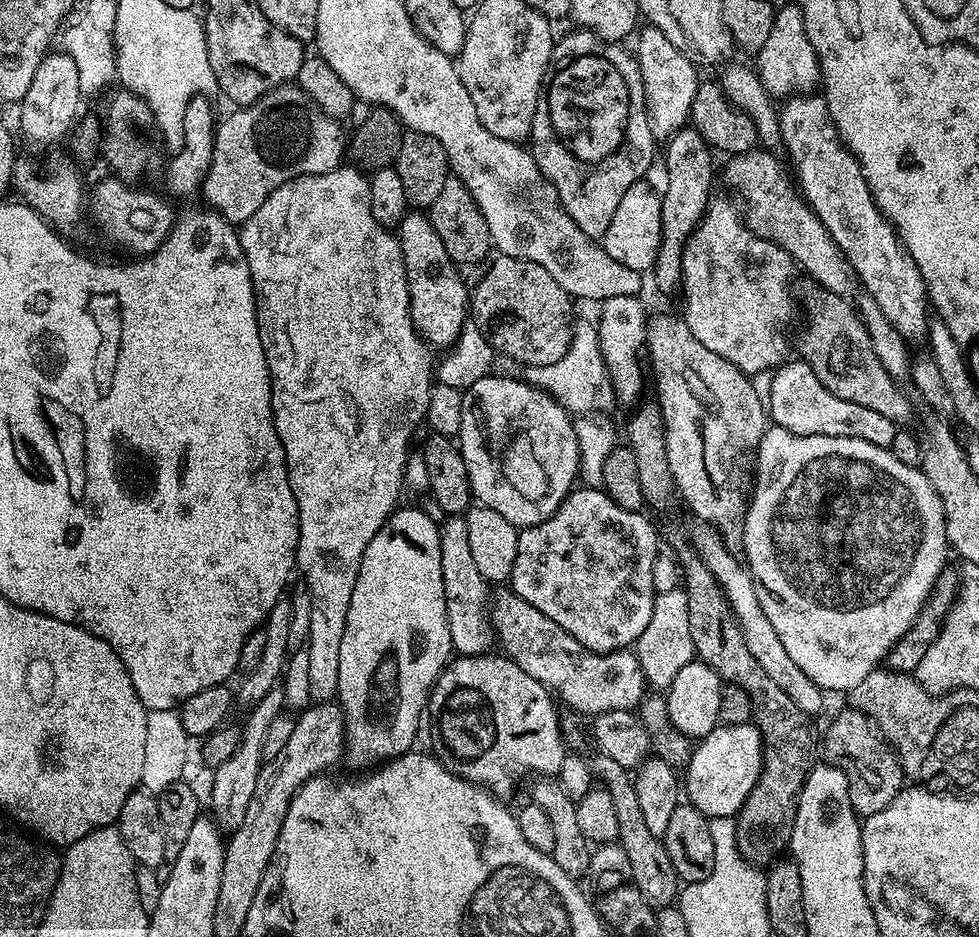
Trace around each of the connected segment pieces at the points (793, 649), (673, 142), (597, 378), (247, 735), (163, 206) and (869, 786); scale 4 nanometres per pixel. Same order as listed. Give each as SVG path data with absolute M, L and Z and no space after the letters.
M770 426L765 430L762 442L756 451L754 487L752 489L752 498L748 501L748 513L746 514L746 522L744 523L744 550L742 556L746 561L748 572L752 575L754 586L758 590L758 602L761 604L763 612L766 613L766 618L773 624L775 632L778 633L778 638L781 640L782 646L786 646L786 651L790 653L791 660L806 673L806 678L810 678L810 682L814 682L819 688L823 688L825 693L844 692L844 694L848 694L851 693L854 686L858 686L858 682L862 682L862 678L866 678L866 674L870 674L875 668L879 668L885 663L888 651L896 645L898 638L902 638L902 634L906 634L906 630L910 630L910 626L916 621L916 616L920 613L922 606L927 602L928 596L932 593L932 588L936 584L940 572L946 567L947 560L944 559L950 556L950 545L948 543L948 535L946 534L946 518L942 510L942 498L938 498L934 486L930 486L926 474L921 472L919 468L906 466L906 462L898 462L898 458L894 458L892 451L887 448L874 446L862 438L799 436L785 428Z
M691 126L679 128L675 134L669 136L666 141L666 147L663 149L662 156L665 156L664 168L668 171L668 185L662 188L661 202L661 242L660 249L657 252L656 263L654 267L654 275L656 274L656 284L664 292L672 292L681 287L680 275L682 274L682 254L684 253L684 243L691 236L699 225L700 220L704 216L705 210L708 208L710 193L708 187L712 184L712 156L713 149L708 147L708 143L702 138L702 134L698 134L698 130Z
M577 323L572 329L572 341L558 362L550 362L550 366L528 368L526 379L529 384L548 392L570 414L604 414L614 404L611 380L607 366L600 357L597 325Z
M282 687L272 688L263 696L262 702L251 705L248 721L242 724L241 744L234 754L222 762L211 773L212 776L212 809L210 815L219 826L221 833L231 834L242 826L242 818L246 818L246 806L250 806L250 798L254 798L254 786L258 782L258 774L264 766L262 741L266 738L266 729L270 721L278 718L285 711Z
M119 178L100 180L90 188L90 216L96 219L100 232L112 244L117 244L124 252L136 252L137 257L143 258L152 255L162 246L162 242L170 234L172 225L176 222L177 209L172 209L173 201L167 195L159 196L156 192L139 192L139 187L125 182Z
M845 708L845 712L838 713L824 732L823 759L846 774L850 802L857 816L873 816L878 810L890 806L892 799L905 787L906 777L892 745L880 735L876 725L857 708Z

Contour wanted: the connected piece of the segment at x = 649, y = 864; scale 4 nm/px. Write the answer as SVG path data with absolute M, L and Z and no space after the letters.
M593 755L590 760L592 775L614 798L614 811L618 814L618 843L622 850L626 850L626 858L630 862L632 871L632 881L638 886L642 898L651 904L653 909L659 910L675 905L680 895L682 881L674 870L674 865L670 862L670 854L666 854L666 846L661 837L650 834L650 829L646 826L646 821L642 815L642 809L638 807L636 797L636 786L629 769L618 766L614 758Z

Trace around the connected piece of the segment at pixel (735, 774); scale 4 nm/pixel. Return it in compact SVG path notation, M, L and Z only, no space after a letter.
M755 723L720 724L693 747L692 757L682 776L687 803L709 818L735 817L746 802L750 790L754 790L763 766L762 741Z

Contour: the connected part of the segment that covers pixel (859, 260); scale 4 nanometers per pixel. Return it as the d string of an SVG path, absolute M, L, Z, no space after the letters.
M797 94L785 99L783 104L779 109L780 139L783 151L788 151L789 162L796 167L794 180L798 185L799 193L810 205L814 215L820 219L822 226L826 226L826 230L840 247L841 254L852 265L855 279L862 285L866 295L874 298L874 302L878 302L878 310L886 314L890 326L894 326L894 330L898 330L898 334L904 337L905 341L923 341L927 337L930 323L928 287L924 285L918 266L904 249L904 244L897 236L892 223L881 214L880 207L874 202L872 191L862 174L859 162L854 158L854 154L850 154L848 147L840 141L840 135L830 118L830 110L823 95Z

